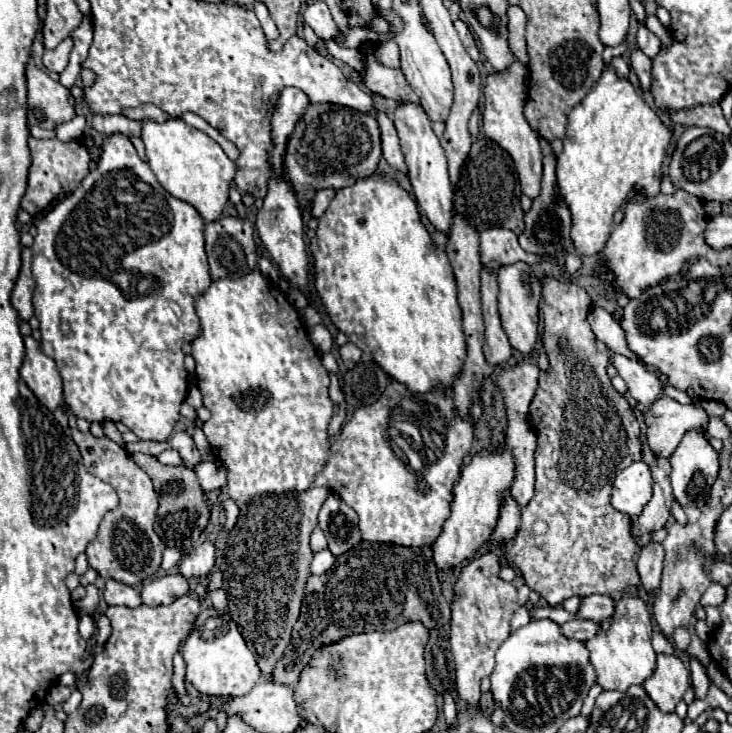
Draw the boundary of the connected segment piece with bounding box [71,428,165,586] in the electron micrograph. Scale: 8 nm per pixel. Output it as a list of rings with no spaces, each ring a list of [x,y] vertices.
[[[79,428],[71,430],[71,438],[81,450],[83,466],[87,468],[87,472],[111,484],[119,494],[119,506],[103,516],[97,538],[85,550],[89,566],[97,570],[97,574],[103,578],[113,578],[129,586],[139,584],[161,566],[161,556],[165,550],[163,540],[153,530],[157,494],[151,478],[133,462],[131,454],[115,444],[111,438],[95,438],[91,432],[81,432]]]

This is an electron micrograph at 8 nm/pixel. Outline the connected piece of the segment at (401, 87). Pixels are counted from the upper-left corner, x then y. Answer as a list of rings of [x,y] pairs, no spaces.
[[[373,48],[365,52],[365,68],[367,68],[365,84],[371,92],[391,98],[395,102],[401,102],[401,100],[417,102],[419,100],[417,94],[411,88],[407,88],[407,80],[403,78],[401,70],[385,68],[373,58]]]

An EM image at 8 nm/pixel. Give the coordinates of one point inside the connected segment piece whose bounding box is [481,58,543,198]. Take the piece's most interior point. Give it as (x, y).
(504, 95)

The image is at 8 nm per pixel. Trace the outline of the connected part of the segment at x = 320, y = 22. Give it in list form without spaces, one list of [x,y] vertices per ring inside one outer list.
[[[309,2],[303,12],[305,24],[313,28],[313,32],[321,40],[333,40],[337,36],[337,26],[331,18],[331,12],[325,2]]]

